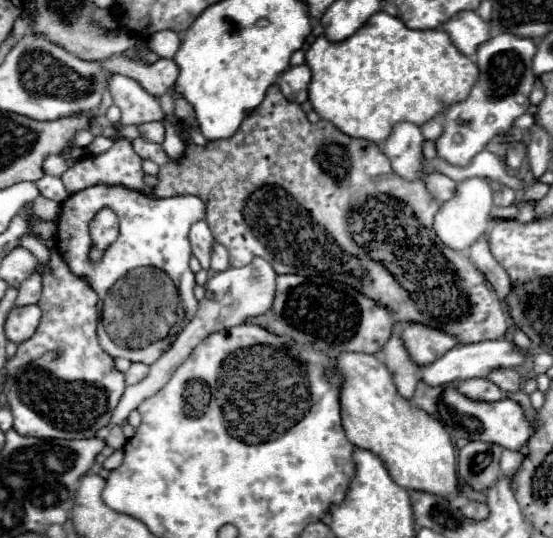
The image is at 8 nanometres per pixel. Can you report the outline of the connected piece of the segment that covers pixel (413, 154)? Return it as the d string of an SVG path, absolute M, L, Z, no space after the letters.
M398 123L384 143L382 151L388 155L392 169L406 181L416 181L424 175L424 135L414 123Z

